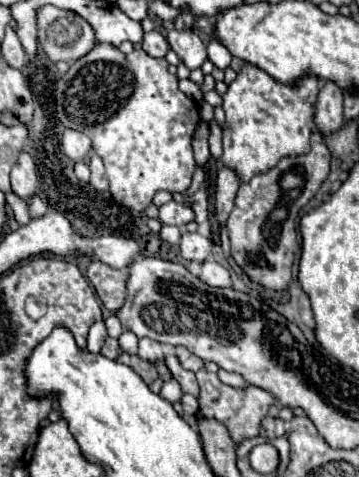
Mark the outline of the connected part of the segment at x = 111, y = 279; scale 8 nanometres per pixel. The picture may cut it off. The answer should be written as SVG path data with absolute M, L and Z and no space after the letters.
M91 261L87 269L87 277L91 285L95 287L95 293L99 295L101 303L109 311L119 311L125 295L127 295L127 271L125 269L111 269L109 265L103 265L101 261Z

